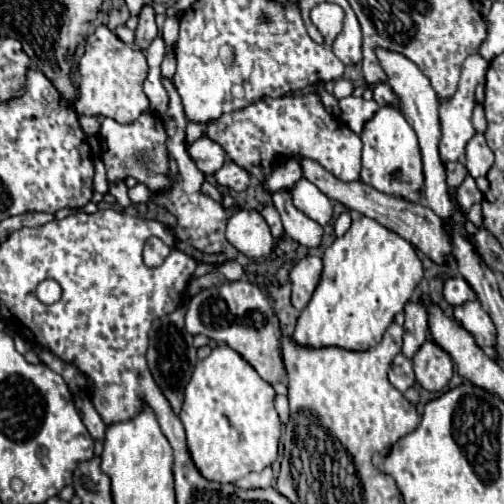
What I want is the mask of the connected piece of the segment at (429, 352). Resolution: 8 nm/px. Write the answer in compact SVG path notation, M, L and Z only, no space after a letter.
M426 339L412 357L418 383L428 391L440 391L452 379L452 357L438 347L432 339Z

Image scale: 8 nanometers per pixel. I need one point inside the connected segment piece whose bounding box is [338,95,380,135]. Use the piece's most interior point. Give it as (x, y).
(355, 111)

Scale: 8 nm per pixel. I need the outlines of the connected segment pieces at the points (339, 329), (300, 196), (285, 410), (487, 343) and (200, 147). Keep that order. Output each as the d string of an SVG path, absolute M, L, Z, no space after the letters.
M354 215L352 219L352 225L350 229L342 235L342 237L336 237L334 243L324 251L324 271L322 271L322 279L320 279L320 285L316 287L308 307L300 313L300 319L296 323L296 331L294 331L294 341L300 343L300 345L312 345L312 347L328 347L328 345L336 345L336 347L342 347L342 349L350 349L350 351L366 351L366 349L372 349L380 343L384 331L388 329L388 325L394 321L394 315L400 313L404 309L404 305L410 301L412 293L414 293L414 287L420 283L420 279L424 277L424 269L422 269L422 261L418 259L416 255L416 249L410 241L406 241L404 237L400 237L398 233L394 233L392 229L380 225L376 219L370 219L370 217L364 217L364 215Z
M300 179L292 189L292 203L298 211L302 211L304 215L308 215L310 219L314 219L320 225L326 225L332 219L332 201L308 179Z
M276 394L274 399L275 408L283 424L287 424L290 418L289 402L287 396Z
M468 301L454 307L454 319L476 339L480 347L492 347L496 343L494 323L482 309L480 301Z
M202 135L200 139L196 139L192 145L188 145L188 153L194 159L196 167L204 173L216 173L224 161L226 161L226 151L222 151L222 147L218 143L214 143L210 137Z

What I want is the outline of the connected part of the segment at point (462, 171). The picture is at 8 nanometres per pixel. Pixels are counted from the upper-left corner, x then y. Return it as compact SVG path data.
M460 161L446 163L446 183L448 183L448 187L456 189L462 183L462 179L466 177L466 173L468 171L466 171L466 167Z

